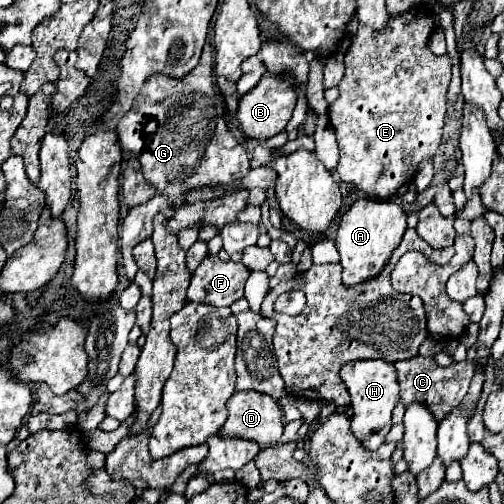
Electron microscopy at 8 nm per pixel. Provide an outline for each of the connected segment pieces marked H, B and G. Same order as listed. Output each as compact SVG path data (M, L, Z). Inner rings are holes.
M376 359L376 361L350 361L340 369L340 377L346 383L348 393L350 393L350 407L352 407L350 427L352 427L352 433L358 437L358 441L368 451L374 451L384 443L384 437L392 427L392 423L390 423L392 409L400 401L394 365L380 361L380 359Z
M270 73L264 75L264 79L258 83L258 87L254 87L254 91L246 93L240 99L240 107L236 113L236 119L240 123L240 131L256 141L264 141L280 131L284 131L284 127L288 125L292 111L296 105L296 91L290 79L282 79L282 77L272 77Z
M206 43L200 63L184 79L172 79L164 75L154 75L152 79L148 79L148 83L142 87L140 95L136 97L134 107L120 119L116 129L122 149L138 157L142 165L142 173L146 175L146 181L158 193L166 189L172 191L172 195L166 195L170 203L174 203L174 215L166 221L166 227L170 233L178 233L186 227L202 229L206 225L214 225L220 231L224 225L236 221L238 213L248 203L248 191L238 189L238 183L250 171L250 157L244 151L244 147L230 135L224 123L224 117L220 113L224 99L214 83L216 79L212 73L212 45ZM194 187L226 187L226 195L220 195L218 199L212 199L212 201L182 203L182 195L186 195L186 191L192 191Z

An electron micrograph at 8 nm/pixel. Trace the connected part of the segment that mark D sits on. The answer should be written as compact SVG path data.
M236 391L228 399L226 407L228 407L228 419L218 429L216 435L232 435L238 439L250 439L250 441L256 441L260 447L278 443L286 421L284 421L284 413L282 413L280 405L270 395L264 395L258 391Z

